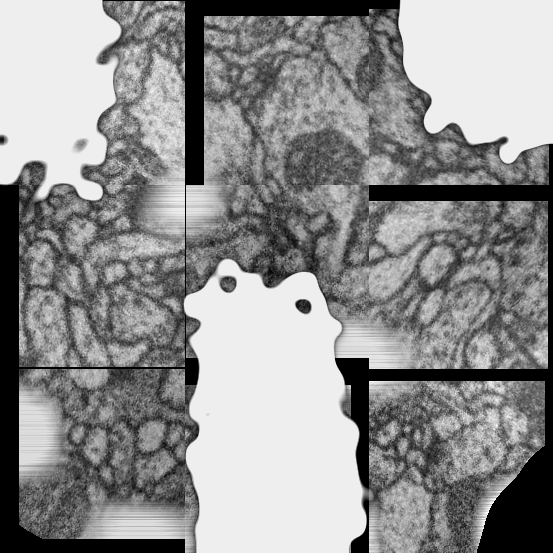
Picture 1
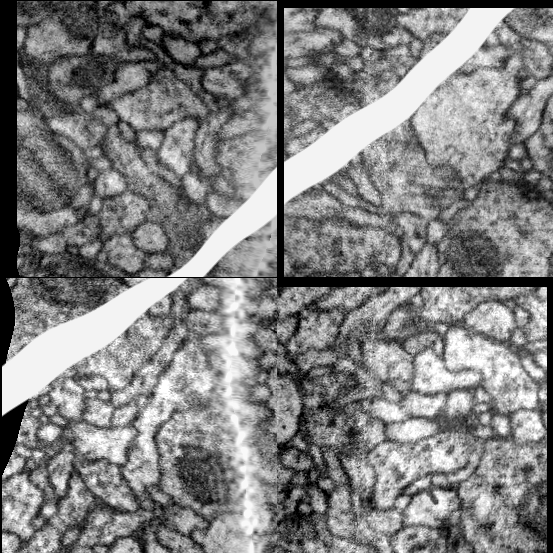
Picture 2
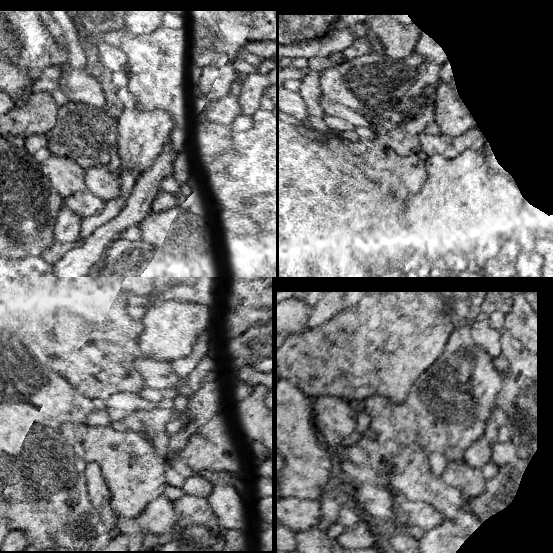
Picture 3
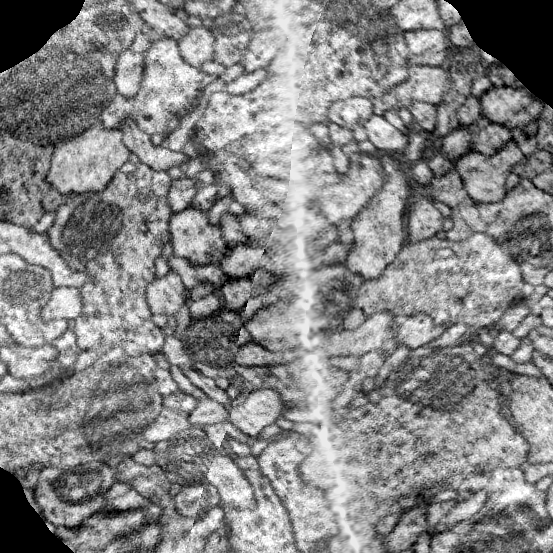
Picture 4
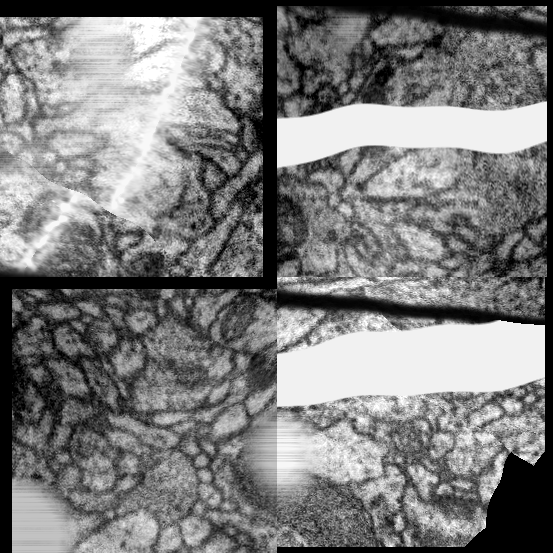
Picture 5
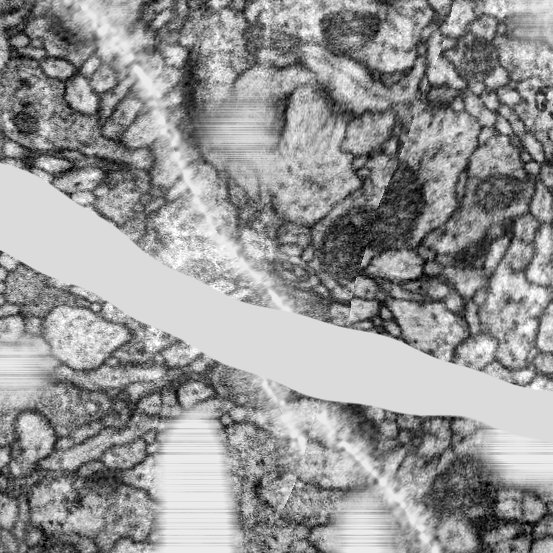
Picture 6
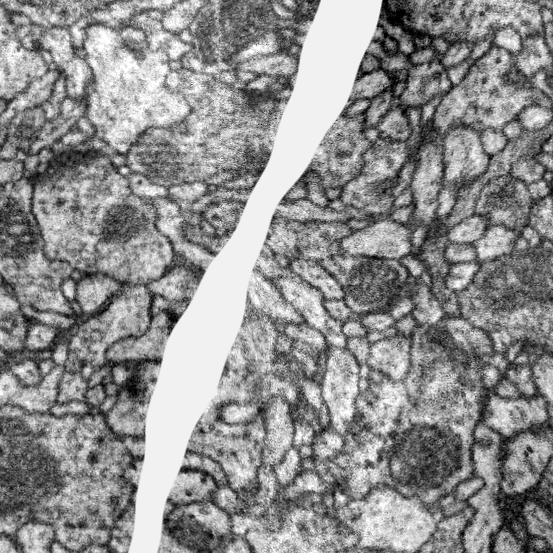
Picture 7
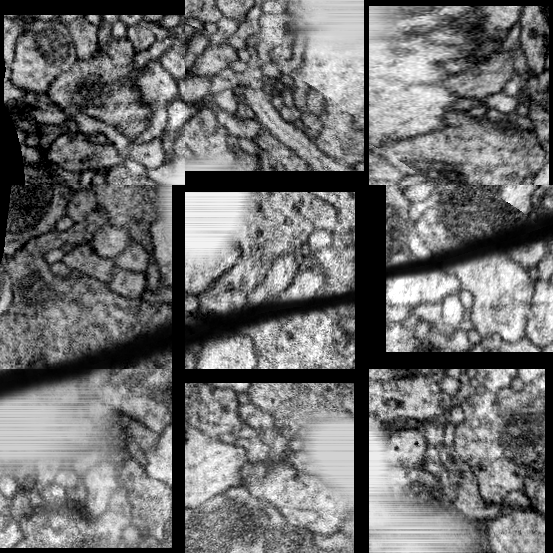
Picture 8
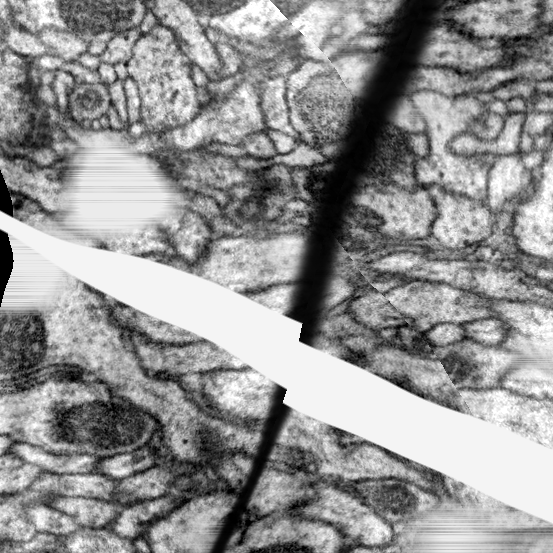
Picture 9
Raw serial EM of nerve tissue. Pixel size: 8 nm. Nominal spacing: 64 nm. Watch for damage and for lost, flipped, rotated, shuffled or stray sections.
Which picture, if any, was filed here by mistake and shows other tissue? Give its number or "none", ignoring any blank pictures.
9

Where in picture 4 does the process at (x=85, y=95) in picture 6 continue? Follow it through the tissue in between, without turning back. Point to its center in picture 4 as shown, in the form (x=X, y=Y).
(x=261, y=543)

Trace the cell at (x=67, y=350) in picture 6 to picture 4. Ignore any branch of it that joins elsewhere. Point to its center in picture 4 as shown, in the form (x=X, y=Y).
(x=264, y=407)

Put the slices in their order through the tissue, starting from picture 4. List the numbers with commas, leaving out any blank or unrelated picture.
4, 3, 7, 2, 1, 8, 5, 6

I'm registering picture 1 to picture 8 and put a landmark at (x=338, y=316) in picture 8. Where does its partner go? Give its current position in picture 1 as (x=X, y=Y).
(x=362, y=295)

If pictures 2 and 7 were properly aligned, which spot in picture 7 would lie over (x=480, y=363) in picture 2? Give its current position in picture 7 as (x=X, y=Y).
(x=115, y=334)

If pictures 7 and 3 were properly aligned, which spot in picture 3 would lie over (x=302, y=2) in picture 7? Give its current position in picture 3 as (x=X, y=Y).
(x=328, y=46)

